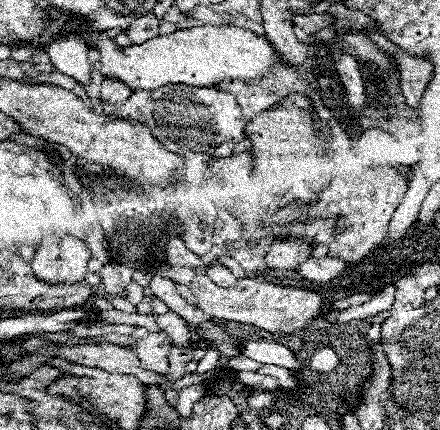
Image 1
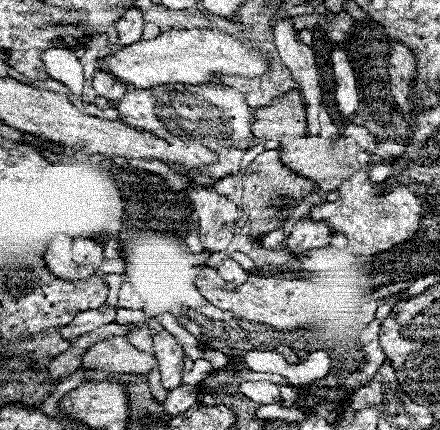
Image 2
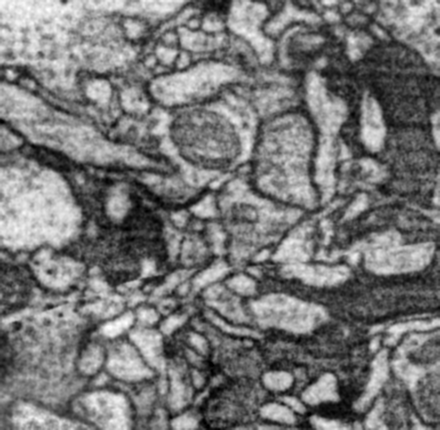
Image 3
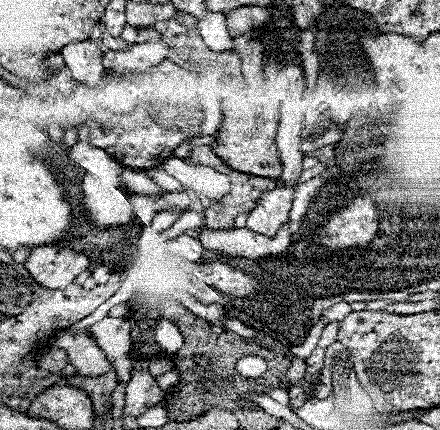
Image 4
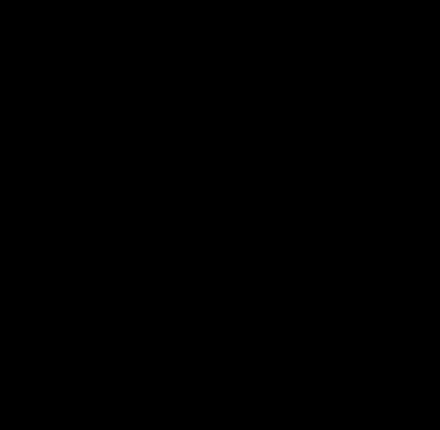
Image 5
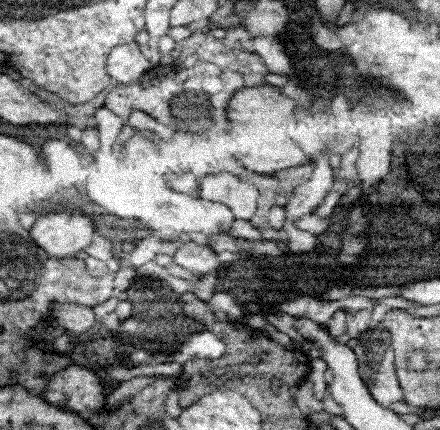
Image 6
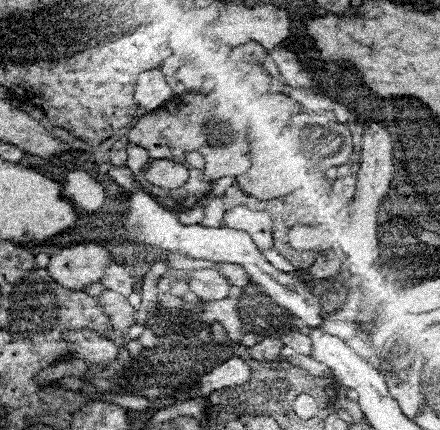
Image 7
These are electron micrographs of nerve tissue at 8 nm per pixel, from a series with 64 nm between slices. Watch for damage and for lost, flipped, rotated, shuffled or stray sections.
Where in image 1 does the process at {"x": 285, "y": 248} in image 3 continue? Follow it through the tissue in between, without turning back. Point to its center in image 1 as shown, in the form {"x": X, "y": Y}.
{"x": 287, "y": 255}

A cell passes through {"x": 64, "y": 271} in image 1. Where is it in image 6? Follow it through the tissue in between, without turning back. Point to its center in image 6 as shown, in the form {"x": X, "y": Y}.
{"x": 66, "y": 234}

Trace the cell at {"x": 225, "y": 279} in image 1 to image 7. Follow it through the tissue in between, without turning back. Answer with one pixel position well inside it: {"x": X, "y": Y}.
{"x": 210, "y": 286}

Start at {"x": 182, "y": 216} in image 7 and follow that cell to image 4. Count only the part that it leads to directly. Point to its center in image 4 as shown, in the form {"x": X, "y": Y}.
{"x": 165, "y": 181}

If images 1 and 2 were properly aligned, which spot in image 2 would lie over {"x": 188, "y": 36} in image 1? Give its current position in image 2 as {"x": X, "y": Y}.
{"x": 177, "y": 37}

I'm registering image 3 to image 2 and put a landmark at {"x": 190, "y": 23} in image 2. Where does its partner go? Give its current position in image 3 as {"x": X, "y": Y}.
{"x": 220, "y": 48}

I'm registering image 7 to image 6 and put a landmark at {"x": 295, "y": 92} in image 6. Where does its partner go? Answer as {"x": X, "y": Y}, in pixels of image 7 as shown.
{"x": 308, "y": 96}

